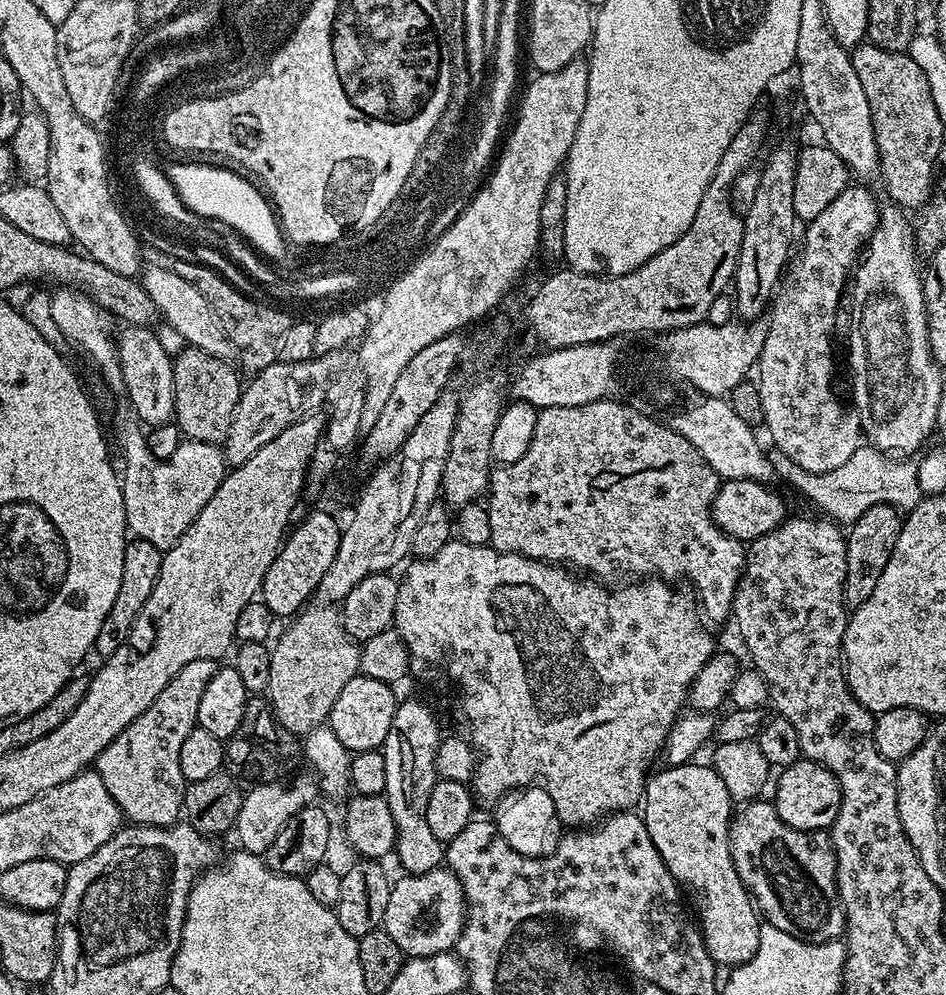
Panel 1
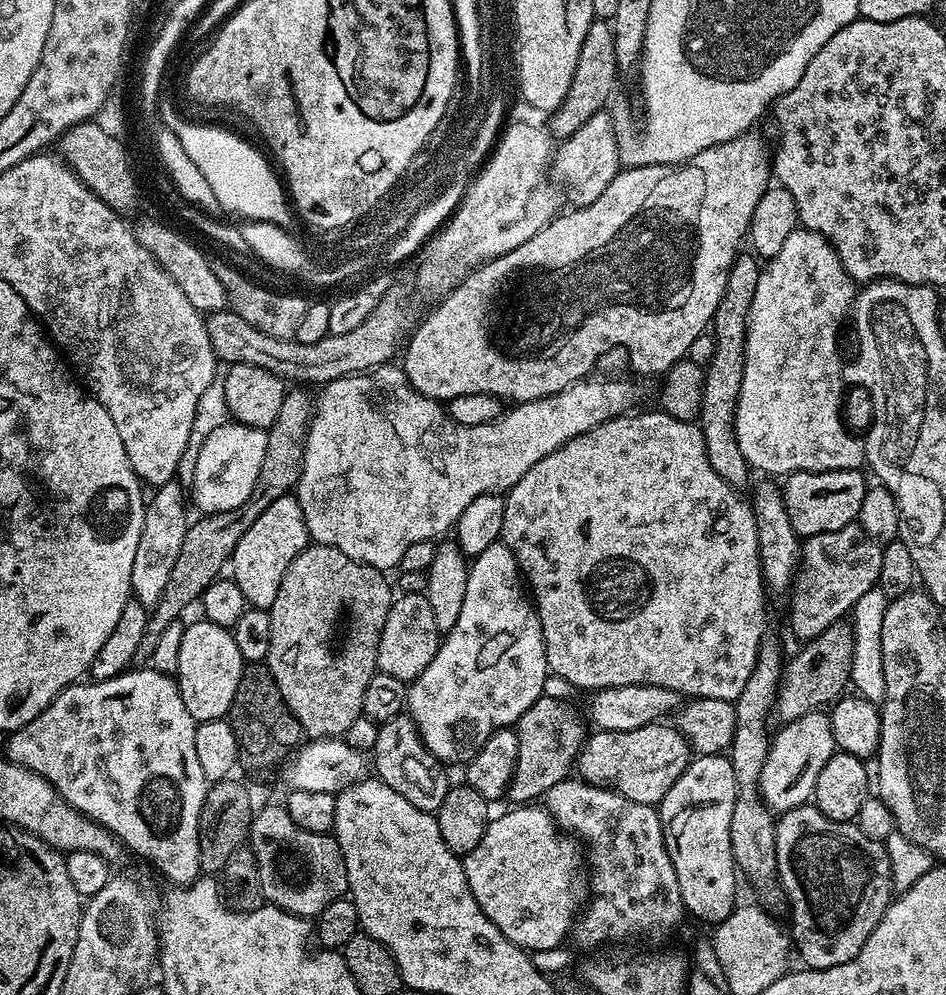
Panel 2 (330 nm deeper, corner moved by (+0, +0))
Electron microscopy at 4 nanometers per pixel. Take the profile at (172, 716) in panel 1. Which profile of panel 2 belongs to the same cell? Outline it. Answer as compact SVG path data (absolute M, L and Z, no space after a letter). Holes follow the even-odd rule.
M136 666L121 676L115 676L109 680L92 680L91 682L77 682L62 689L52 701L33 720L28 720L26 726L11 733L7 737L8 749L6 755L15 764L23 768L29 768L34 774L44 777L56 787L60 797L70 806L74 806L85 816L95 820L96 823L104 825L125 849L133 848L138 855L144 856L148 848L156 852L153 864L160 870L161 874L172 883L172 886L187 886L199 880L200 871L200 843L198 842L198 830L200 829L200 815L204 799L210 787L209 781L204 779L202 766L198 766L198 753L194 750L194 734L198 721L186 710L186 702L182 702L180 687L176 685L175 679L166 673L157 672L152 666Z

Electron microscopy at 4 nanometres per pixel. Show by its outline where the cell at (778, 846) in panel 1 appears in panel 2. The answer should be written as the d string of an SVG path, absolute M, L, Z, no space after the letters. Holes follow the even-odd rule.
M812 802L783 813L783 815L776 820L776 861L778 862L778 874L780 875L780 885L784 887L786 904L790 912L792 908L790 935L794 941L795 951L797 953L800 951L801 958L805 960L803 963L807 965L807 967L829 968L830 966L838 966L842 962L850 962L853 960L862 950L862 946L866 946L866 938L870 938L874 926L878 926L882 914L893 899L894 889L892 886L891 859L888 857L887 847L885 847L883 843L879 844L876 839L877 837L875 835L862 831L855 823L826 818L826 814L822 814L816 809L815 803Z

